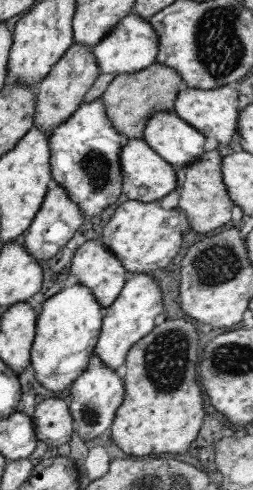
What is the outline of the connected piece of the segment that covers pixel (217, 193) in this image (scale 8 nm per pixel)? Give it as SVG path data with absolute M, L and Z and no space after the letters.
M217 148L211 151L204 151L195 161L177 168L177 175L181 175L181 183L177 189L178 202L176 207L186 213L186 222L190 228L197 233L213 231L231 220L231 207L233 204L228 198L225 184L222 182L220 172L220 159Z

